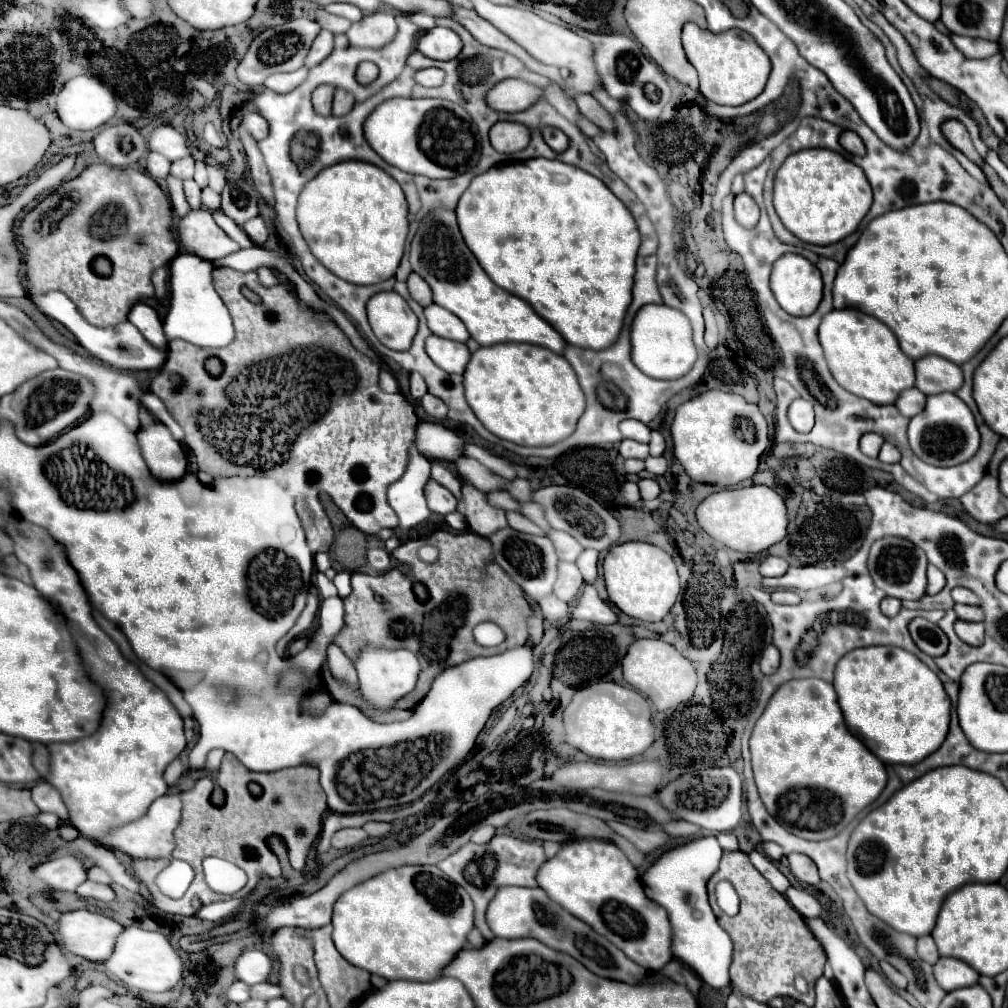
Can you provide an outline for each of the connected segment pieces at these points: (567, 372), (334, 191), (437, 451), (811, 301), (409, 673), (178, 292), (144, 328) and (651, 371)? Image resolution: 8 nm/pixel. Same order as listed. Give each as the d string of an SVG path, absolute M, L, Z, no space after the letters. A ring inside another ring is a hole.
M499 343L471 353L463 373L465 399L475 417L499 439L545 447L555 445L575 431L585 409L585 397L573 367L563 355L527 343Z
M363 161L325 167L311 179L299 195L297 221L317 261L353 285L375 285L395 275L409 227L407 201L399 183Z
M419 423L417 449L421 455L431 459L455 461L463 455L463 439L439 423Z
M787 253L773 265L771 291L789 315L811 315L823 297L821 273L805 257Z
M365 649L359 659L355 661L355 669L359 673L359 687L367 701L373 705L381 705L383 709L389 709L395 705L397 699L411 693L417 683L419 675L419 661L417 657L407 649L387 651L387 649Z
M189 253L177 255L169 263L169 287L171 287L171 305L175 309L183 309L183 313L195 313L195 329L201 329L201 337L197 339L197 347L223 347L233 339L233 325L227 313L227 307L215 293L211 285L213 263L199 259ZM197 321L201 327L197 327Z
M135 303L127 315L127 319L143 333L143 337L155 345L155 347L165 347L165 335L161 327L161 319L155 309L151 309L145 303Z
M645 305L631 323L631 361L653 379L679 379L691 371L697 351L691 339L689 319L667 305Z

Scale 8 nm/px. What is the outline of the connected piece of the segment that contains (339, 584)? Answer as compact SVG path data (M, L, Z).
M339 571L339 573L335 575L333 583L335 583L337 591L339 591L339 597L347 597L347 595L351 593L351 585L349 585L349 577L351 577L351 573L349 573L349 571Z

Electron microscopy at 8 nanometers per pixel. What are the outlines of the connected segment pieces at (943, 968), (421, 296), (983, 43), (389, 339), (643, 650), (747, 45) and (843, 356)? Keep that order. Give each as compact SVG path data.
M941 957L935 965L933 965L933 973L935 973L935 981L949 993L953 989L961 989L961 987L969 987L975 985L979 979L979 973L973 971L969 965L965 965L959 959L951 959L951 957Z
M411 273L409 275L409 279L407 279L407 289L409 289L409 293L411 293L411 297L419 303L419 305L423 305L423 307L427 307L427 305L431 305L431 289L429 289L429 285L417 275L417 273Z
M955 33L949 35L949 39L953 41L953 45L969 59L985 59L991 57L999 51L999 45L995 41L987 41L987 39L975 39L975 37L959 37Z
M383 291L367 303L369 325L375 337L393 351L405 351L411 347L417 333L417 317L395 291Z
M637 639L629 645L623 661L623 679L639 693L643 693L657 711L677 707L693 697L697 677L693 665L669 643L659 639Z
M695 23L683 25L683 49L689 63L699 73L699 91L705 99L717 105L743 105L755 99L769 77L771 63L757 41L739 29L729 29L713 35L707 29L699 29Z
M855 309L831 311L823 317L819 327L819 343L823 347L833 379L853 395L859 395L875 405L893 403L901 391L913 387L915 369L891 329L879 319Z

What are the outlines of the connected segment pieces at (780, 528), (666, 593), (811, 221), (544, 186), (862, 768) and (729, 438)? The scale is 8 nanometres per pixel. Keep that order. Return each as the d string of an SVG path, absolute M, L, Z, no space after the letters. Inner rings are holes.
M765 485L723 489L705 497L695 511L699 527L717 543L741 553L759 553L787 535L787 509L783 497Z
M633 541L613 545L603 559L603 579L609 601L629 617L641 621L661 621L679 595L679 575L671 555L651 543Z
M807 149L789 155L775 175L773 205L795 237L813 245L831 245L851 235L871 207L871 185L855 163L829 149Z
M527 159L527 161L513 161L513 163L507 163L507 165L497 165L497 167L491 167L487 173L483 175L477 175L471 185L467 187L467 191L461 195L459 199L459 205L455 209L457 213L457 221L459 221L459 229L461 229L461 235L467 243L467 247L471 249L471 253L477 257L479 265L483 267L483 271L491 277L493 283L497 283L499 287L503 287L505 291L521 297L523 301L527 301L535 313L549 321L549 325L561 333L561 337L569 343L569 345L575 345L575 347L581 347L581 349L607 349L609 345L615 343L619 331L621 331L621 325L623 325L623 317L625 317L625 311L631 303L631 287L633 287L633 273L635 273L635 257L637 257L637 249L639 249L639 231L637 231L637 225L635 225L635 219L631 217L629 209L607 189L607 185L603 181L599 181L597 177L589 175L587 171L581 171L573 165L567 165L567 163L561 163L557 159Z
M795 679L779 687L753 727L749 749L755 783L767 813L771 813L771 817L775 817L789 833L809 841L835 837L881 795L887 783L885 765L847 731L837 693L833 685L823 679Z
M719 389L705 391L677 407L671 423L673 453L685 473L697 483L719 487L737 485L757 471L759 457L771 445L767 421L757 405L747 403L741 395Z

